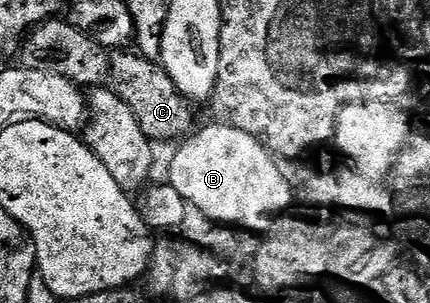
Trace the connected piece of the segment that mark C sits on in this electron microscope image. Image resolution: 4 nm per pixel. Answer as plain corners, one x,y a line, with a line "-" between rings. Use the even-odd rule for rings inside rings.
114,48
109,51
109,55
109,85
114,93
120,96
120,100
124,100
124,104
128,104
128,108
132,108
140,128
151,140
178,137
181,139
195,129
195,107
189,98
185,98
178,91
172,76
168,76
161,61
145,58
143,54
130,48

